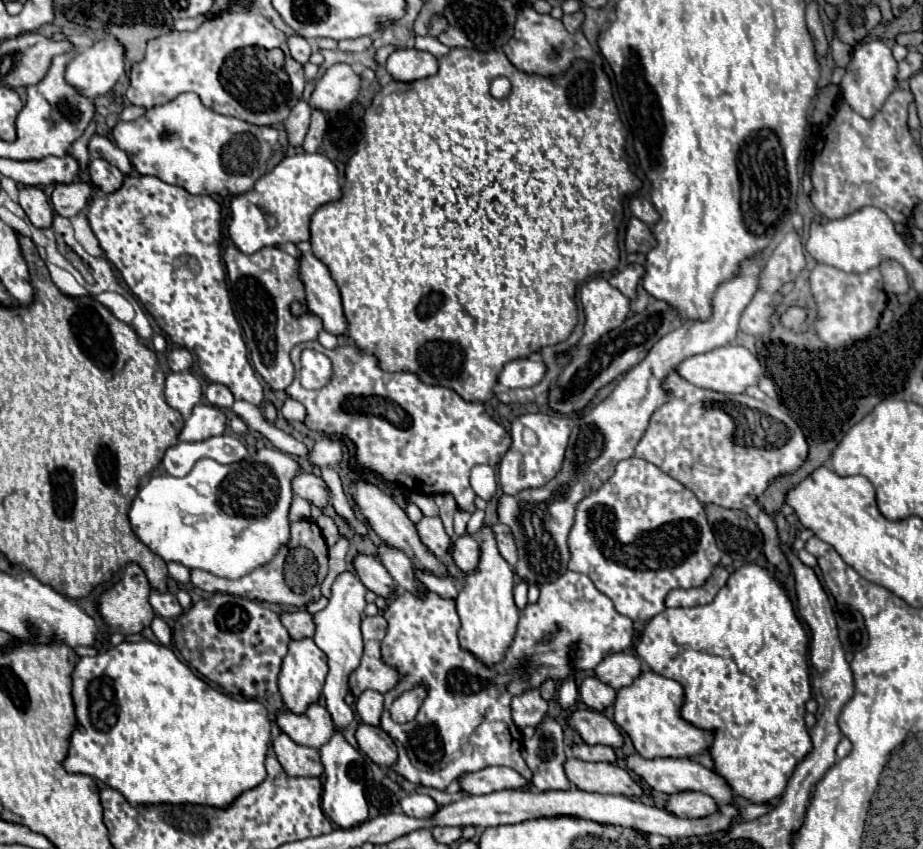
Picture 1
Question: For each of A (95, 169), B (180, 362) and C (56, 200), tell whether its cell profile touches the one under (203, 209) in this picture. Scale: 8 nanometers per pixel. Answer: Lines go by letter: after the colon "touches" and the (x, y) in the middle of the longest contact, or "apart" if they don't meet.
A: touches (116, 189)
B: touches (186, 349)
C: touches (90, 199)

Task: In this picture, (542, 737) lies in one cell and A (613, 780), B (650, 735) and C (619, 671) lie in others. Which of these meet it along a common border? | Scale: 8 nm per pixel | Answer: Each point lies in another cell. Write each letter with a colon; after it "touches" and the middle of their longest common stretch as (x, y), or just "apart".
A: touches (565, 772)
B: apart
C: apart

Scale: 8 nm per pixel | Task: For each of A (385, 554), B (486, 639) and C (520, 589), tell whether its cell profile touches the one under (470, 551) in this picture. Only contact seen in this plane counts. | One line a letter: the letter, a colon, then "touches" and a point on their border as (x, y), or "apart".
A: apart
B: touches (478, 559)
C: apart

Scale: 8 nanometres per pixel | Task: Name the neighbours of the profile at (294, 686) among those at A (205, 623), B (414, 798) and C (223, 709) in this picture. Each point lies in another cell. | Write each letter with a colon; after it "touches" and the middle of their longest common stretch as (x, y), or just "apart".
A: touches (280, 667)
B: apart
C: apart

